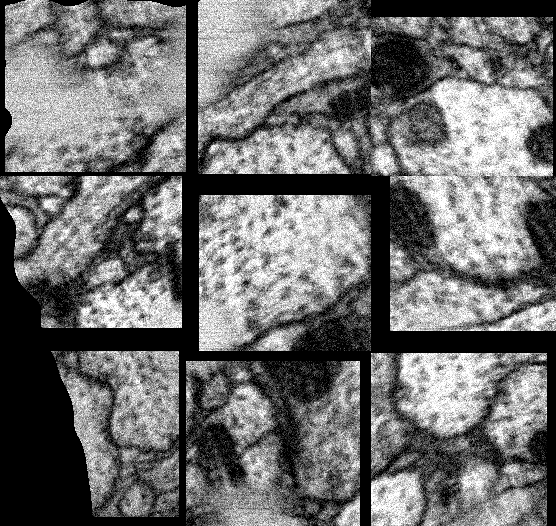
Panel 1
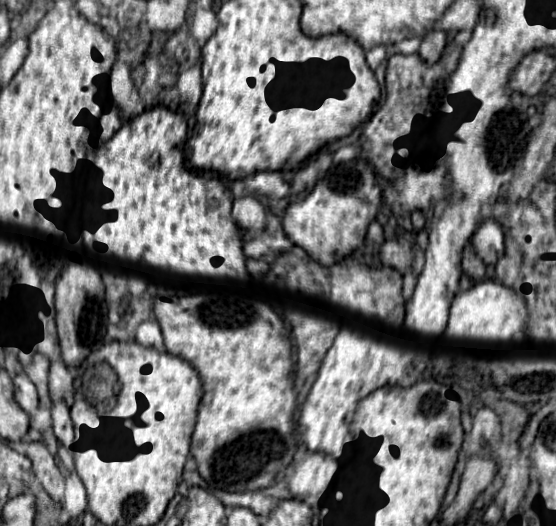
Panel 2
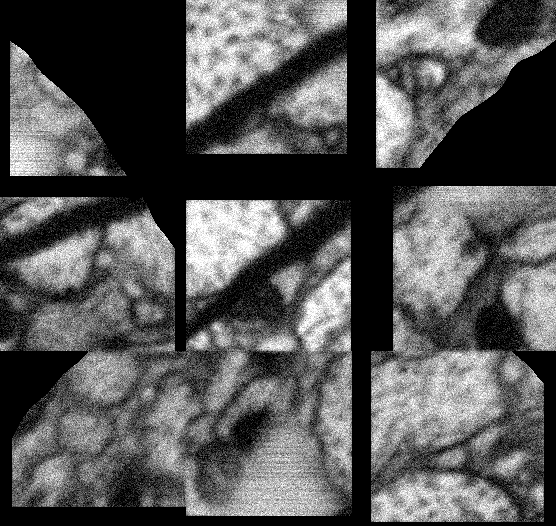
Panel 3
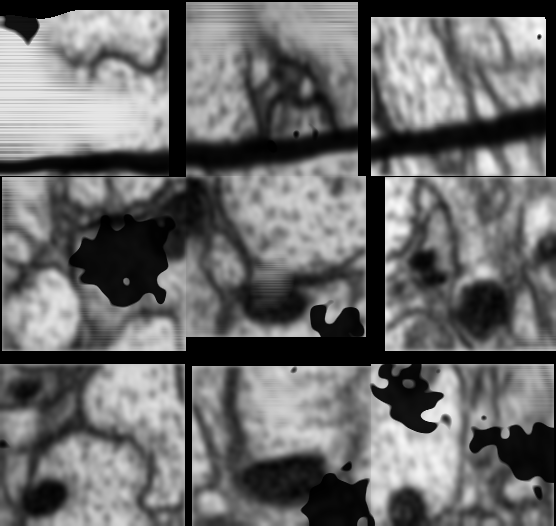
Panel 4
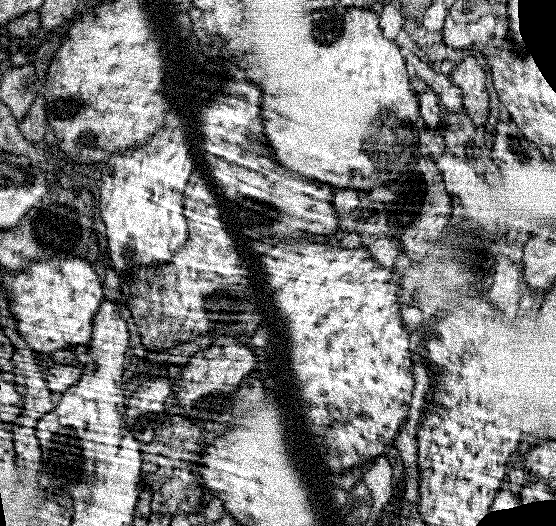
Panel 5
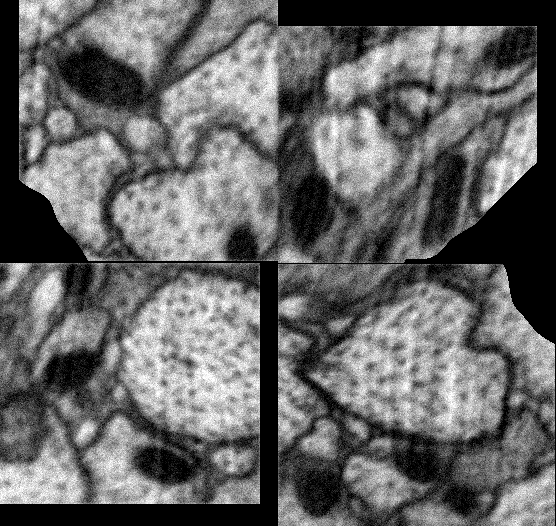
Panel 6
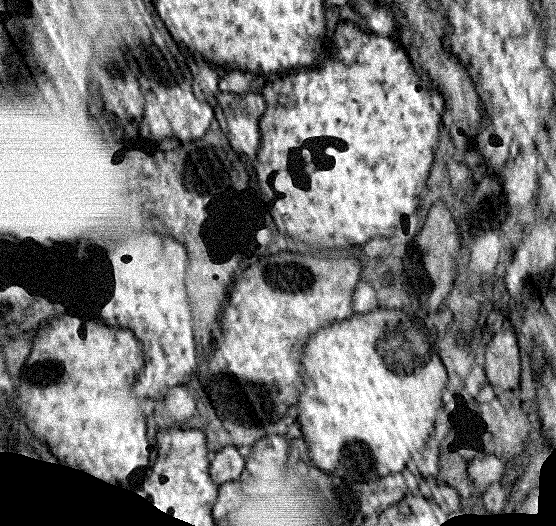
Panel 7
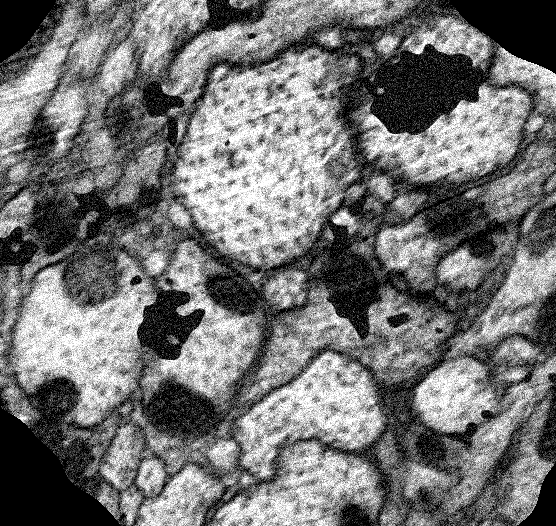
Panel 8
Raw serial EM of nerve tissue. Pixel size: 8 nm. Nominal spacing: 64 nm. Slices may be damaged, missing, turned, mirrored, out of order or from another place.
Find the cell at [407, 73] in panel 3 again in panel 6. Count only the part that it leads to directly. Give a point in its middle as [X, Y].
[398, 121]

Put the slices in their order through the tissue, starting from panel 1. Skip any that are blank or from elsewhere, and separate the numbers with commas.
1, 4, 8, 7, 6, 5, 3, 2

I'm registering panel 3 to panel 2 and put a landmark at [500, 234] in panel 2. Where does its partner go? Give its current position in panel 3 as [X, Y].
[444, 79]

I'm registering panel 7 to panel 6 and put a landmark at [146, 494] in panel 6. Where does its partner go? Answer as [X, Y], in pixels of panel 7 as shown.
[274, 306]

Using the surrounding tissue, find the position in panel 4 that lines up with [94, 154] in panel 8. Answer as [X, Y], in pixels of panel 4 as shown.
[492, 244]

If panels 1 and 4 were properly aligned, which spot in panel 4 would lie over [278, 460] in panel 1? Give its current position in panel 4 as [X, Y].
[98, 209]

